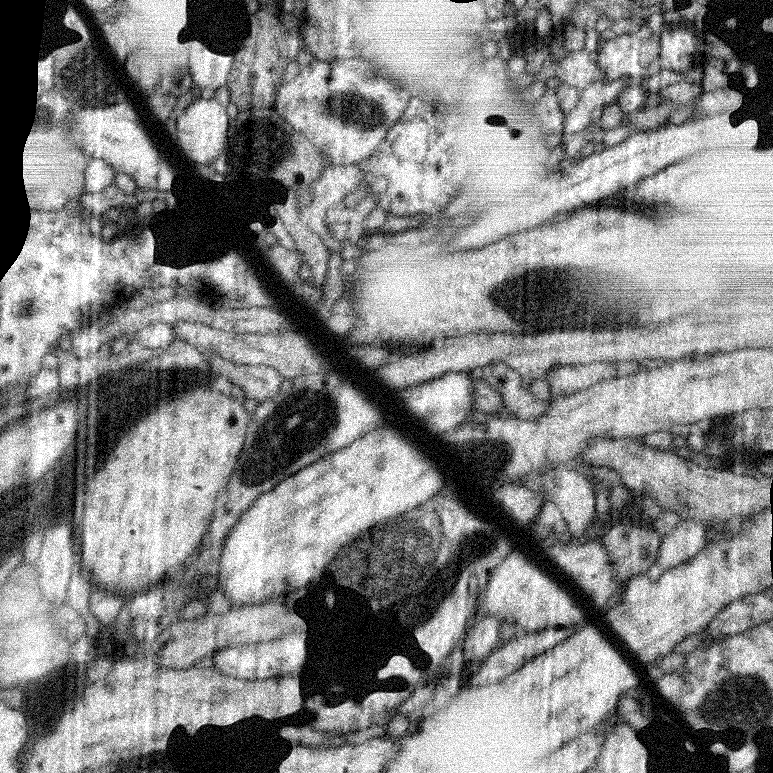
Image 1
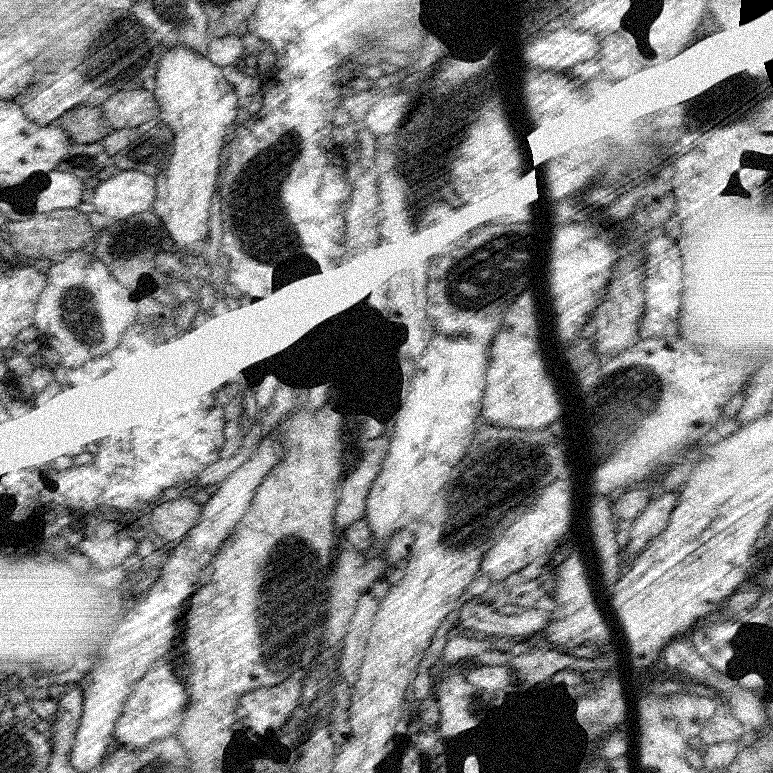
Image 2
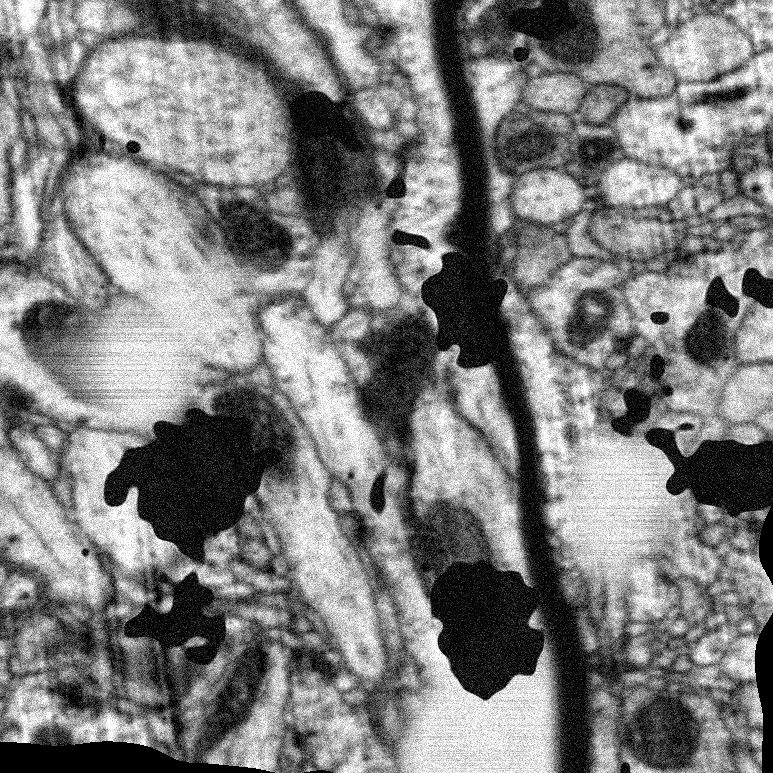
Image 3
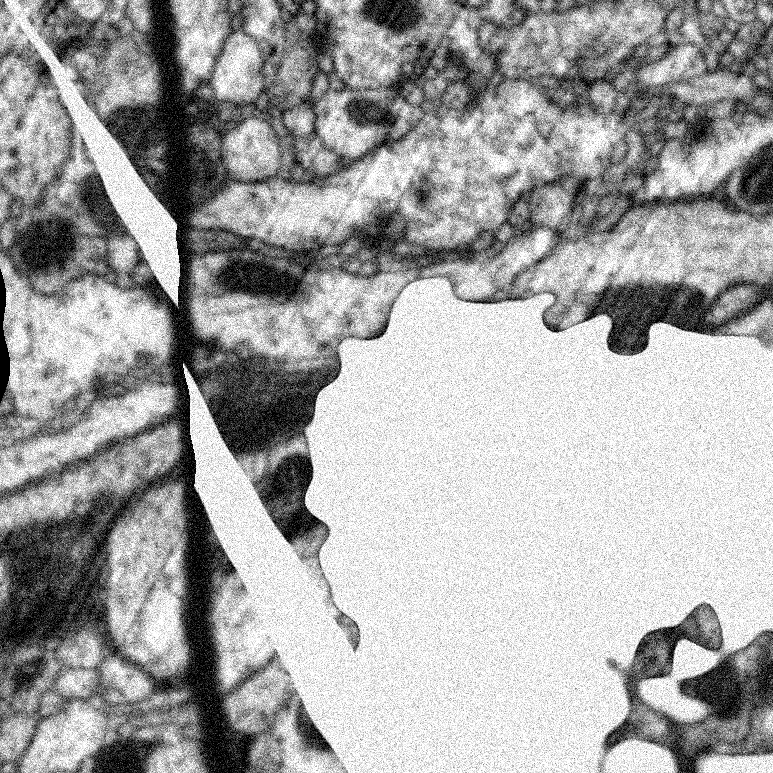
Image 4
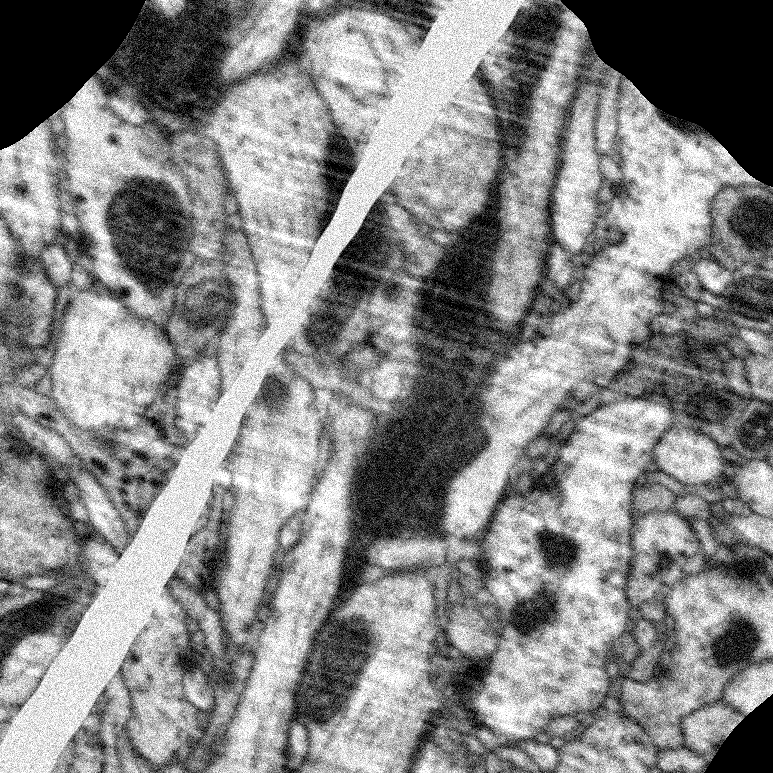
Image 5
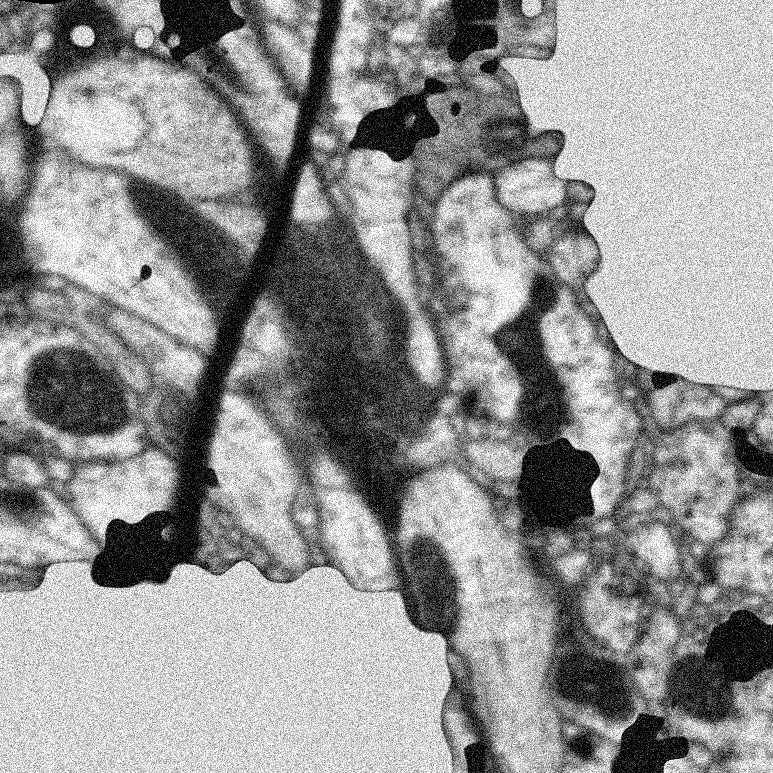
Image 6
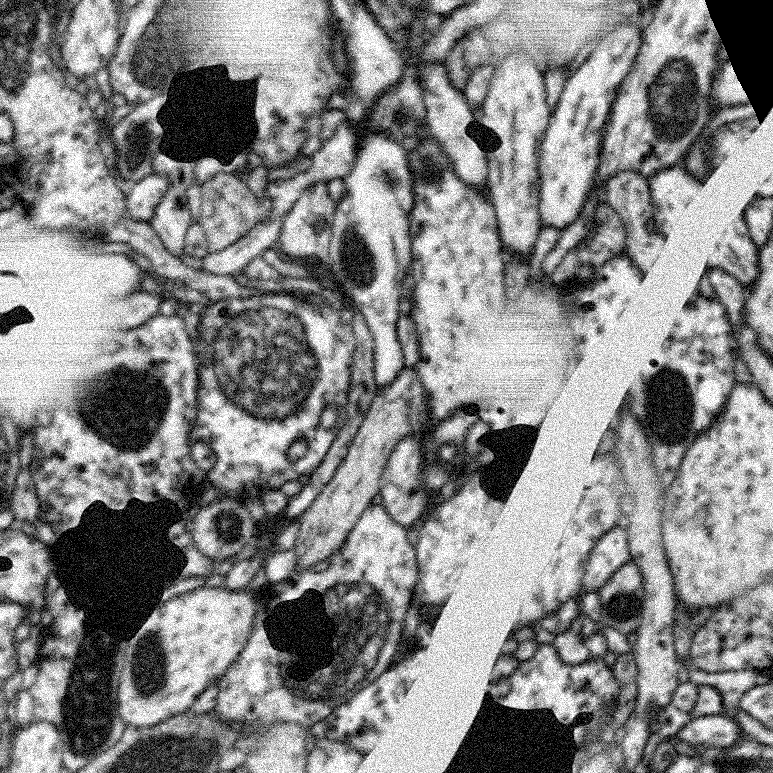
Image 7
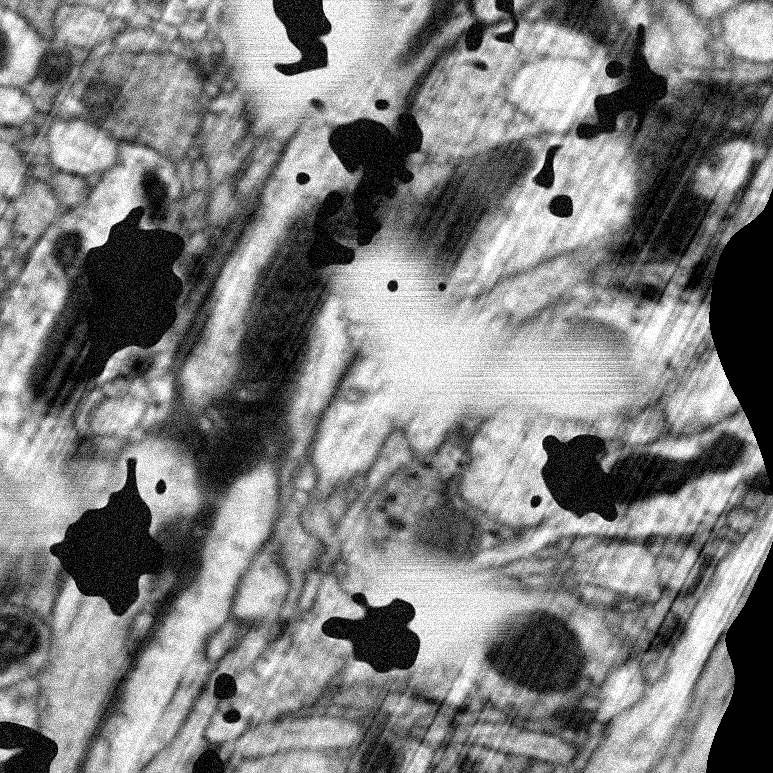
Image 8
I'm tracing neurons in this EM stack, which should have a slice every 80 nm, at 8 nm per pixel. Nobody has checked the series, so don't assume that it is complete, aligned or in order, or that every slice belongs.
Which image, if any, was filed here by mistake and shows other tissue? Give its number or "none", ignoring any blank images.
7

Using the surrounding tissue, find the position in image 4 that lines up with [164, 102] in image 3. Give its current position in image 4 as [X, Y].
[176, 585]

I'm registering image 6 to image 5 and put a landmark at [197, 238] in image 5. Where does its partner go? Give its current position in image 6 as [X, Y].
[119, 366]

